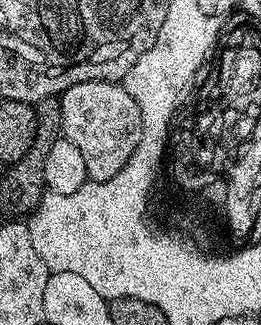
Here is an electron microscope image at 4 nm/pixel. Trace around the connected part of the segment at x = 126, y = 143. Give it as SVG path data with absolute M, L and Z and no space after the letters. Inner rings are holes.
M91 81L78 83L59 94L60 125L62 135L78 147L82 159L86 159L88 176L94 181L110 179L134 155L134 147L140 142L140 105L136 98L115 81Z

